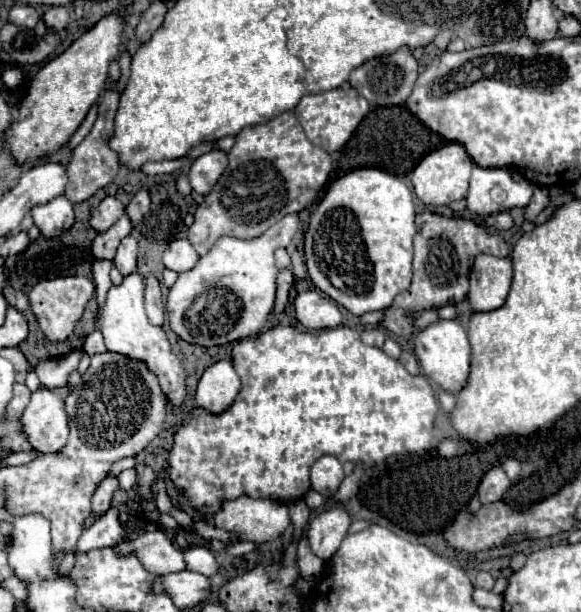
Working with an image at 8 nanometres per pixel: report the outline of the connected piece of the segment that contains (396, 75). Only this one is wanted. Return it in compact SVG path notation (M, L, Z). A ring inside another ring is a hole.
M400 48L394 54L386 54L386 56L368 60L362 66L358 66L350 74L350 86L358 90L374 106L398 106L406 102L406 98L410 96L416 76L418 76L418 62L414 60L408 48Z

